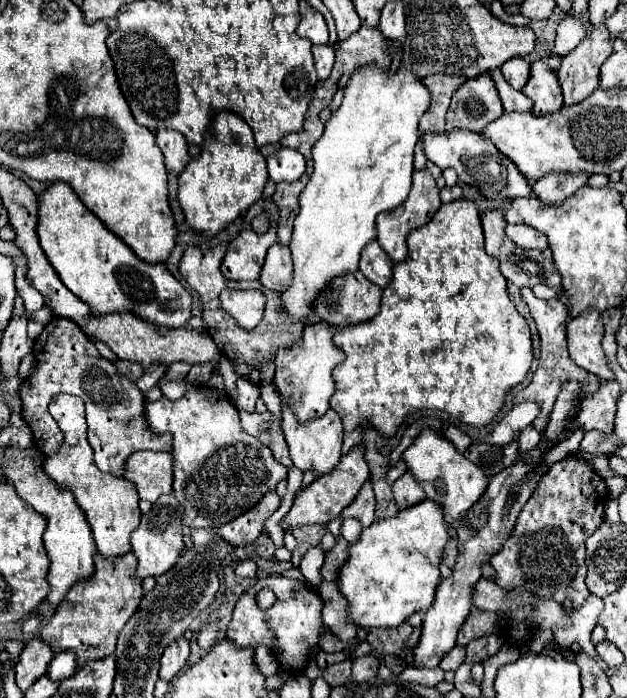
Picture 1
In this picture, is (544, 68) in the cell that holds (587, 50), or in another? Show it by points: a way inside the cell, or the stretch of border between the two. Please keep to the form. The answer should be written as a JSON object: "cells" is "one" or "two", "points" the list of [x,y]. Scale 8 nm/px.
{"cells":"two","points":[[562,58],[560,68],[557,68],[556,73],[558,83],[560,84],[562,90],[563,106]]}

